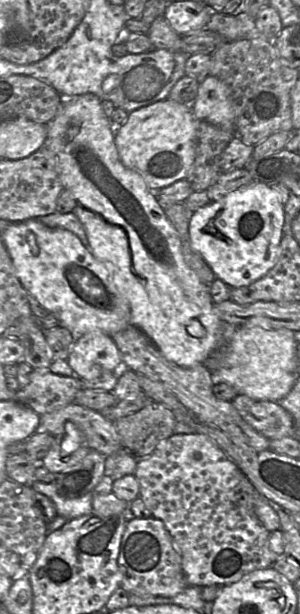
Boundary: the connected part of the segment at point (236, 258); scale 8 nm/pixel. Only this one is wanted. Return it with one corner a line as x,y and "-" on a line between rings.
252,181
195,211
189,221
191,247
229,287
248,286
276,263
284,225
284,206
268,185

